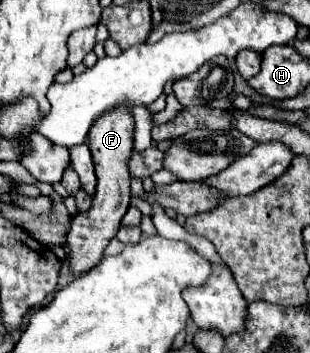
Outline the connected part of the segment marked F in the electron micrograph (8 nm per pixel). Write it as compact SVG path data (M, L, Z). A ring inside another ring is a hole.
M119 107L115 111L109 111L99 119L87 137L89 149L93 153L95 173L97 173L97 189L93 195L93 203L89 211L77 213L73 217L71 229L67 233L67 247L69 247L69 269L73 273L85 273L93 269L101 259L103 251L109 245L109 241L117 235L117 229L121 225L121 219L129 207L129 169L127 159L133 151L133 117L131 111L125 107Z

